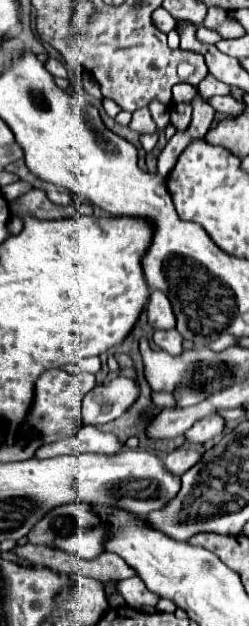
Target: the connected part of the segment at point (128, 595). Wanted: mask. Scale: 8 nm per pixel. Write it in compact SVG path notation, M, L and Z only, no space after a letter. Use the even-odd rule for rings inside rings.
M129 577L129 579L119 581L119 583L117 583L117 591L119 591L119 595L123 595L123 599L127 601L127 605L129 605L129 607L135 607L135 609L139 609L139 607L143 607L143 605L155 607L157 601L161 599L159 595L151 593L151 591L143 585L143 581L141 581L139 577Z

